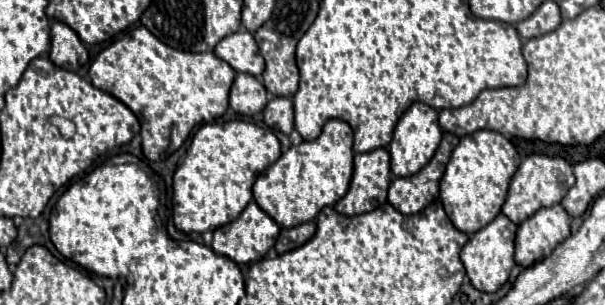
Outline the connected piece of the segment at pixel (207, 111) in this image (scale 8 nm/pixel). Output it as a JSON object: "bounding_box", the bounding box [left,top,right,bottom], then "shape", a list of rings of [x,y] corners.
{"bounding_box":[89,26,235,162],"shape":[[[139,26],[127,32],[123,38],[115,40],[107,46],[89,68],[91,84],[103,92],[109,92],[117,100],[121,100],[141,122],[141,146],[143,154],[151,162],[161,162],[171,156],[191,134],[191,130],[199,124],[213,122],[225,114],[229,106],[229,88],[235,78],[235,70],[213,52],[193,54],[175,50],[167,44],[161,44],[145,26]]]}

